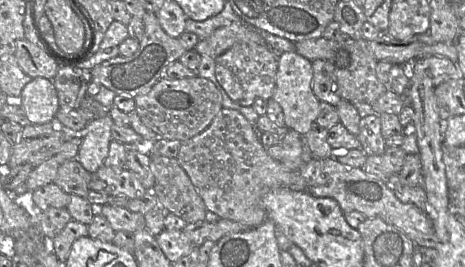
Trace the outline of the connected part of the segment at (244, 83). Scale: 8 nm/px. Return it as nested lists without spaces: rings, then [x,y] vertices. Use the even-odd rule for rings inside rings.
[[[237,42],[216,57],[215,76],[230,99],[241,106],[252,106],[256,99],[272,99],[278,68],[278,55],[266,45]]]

